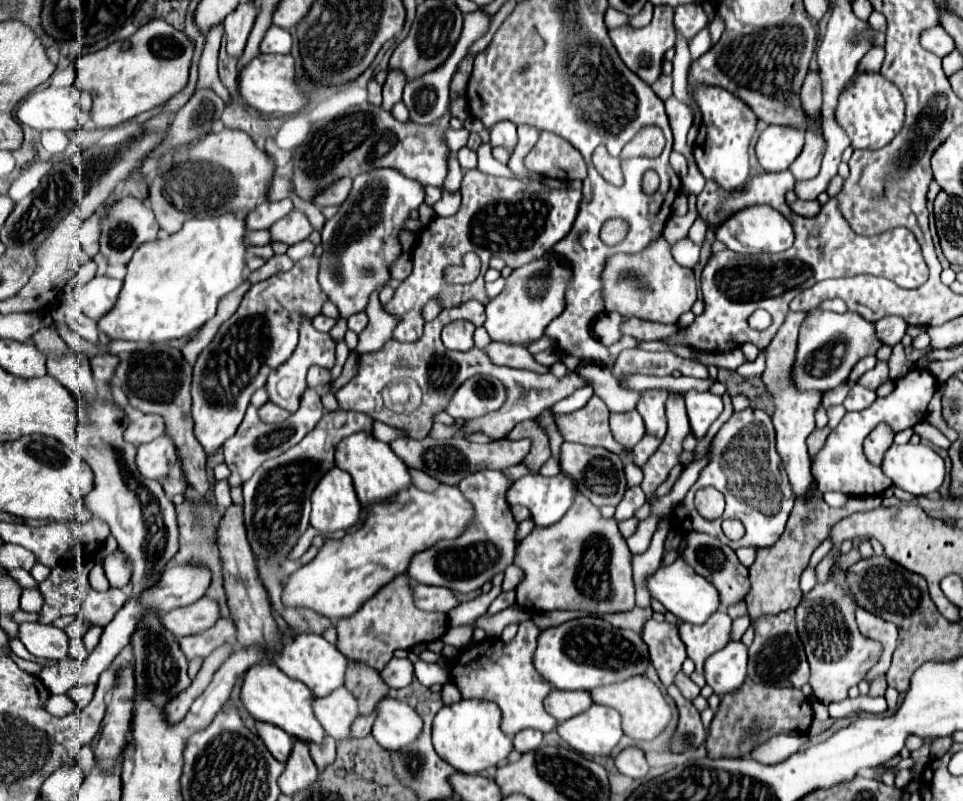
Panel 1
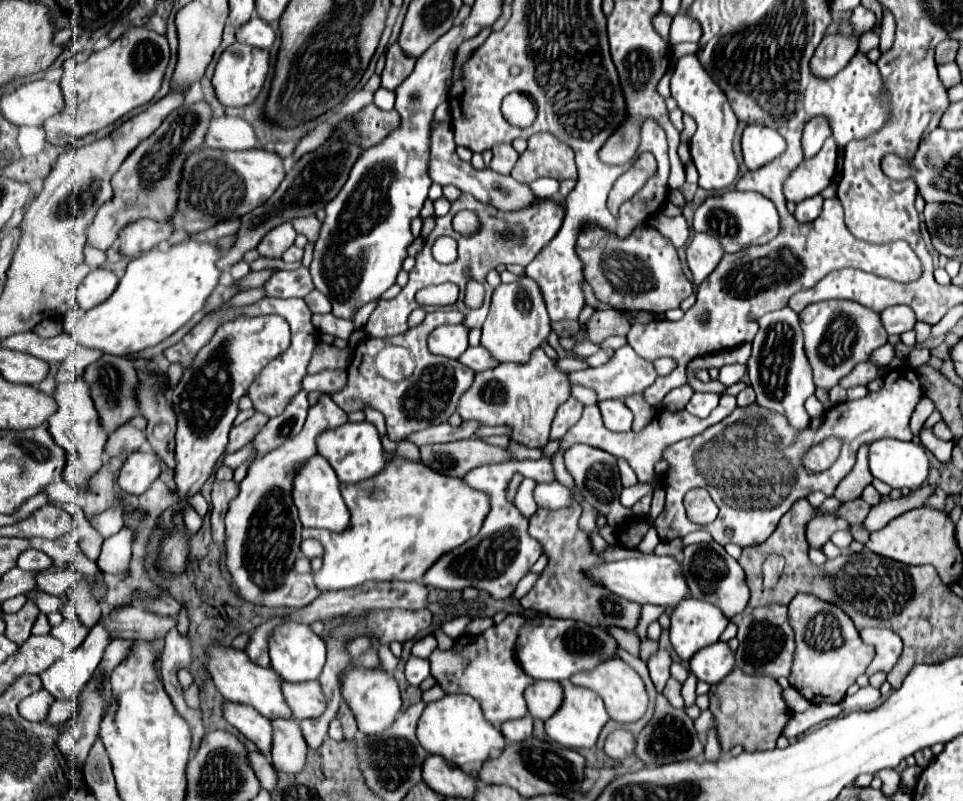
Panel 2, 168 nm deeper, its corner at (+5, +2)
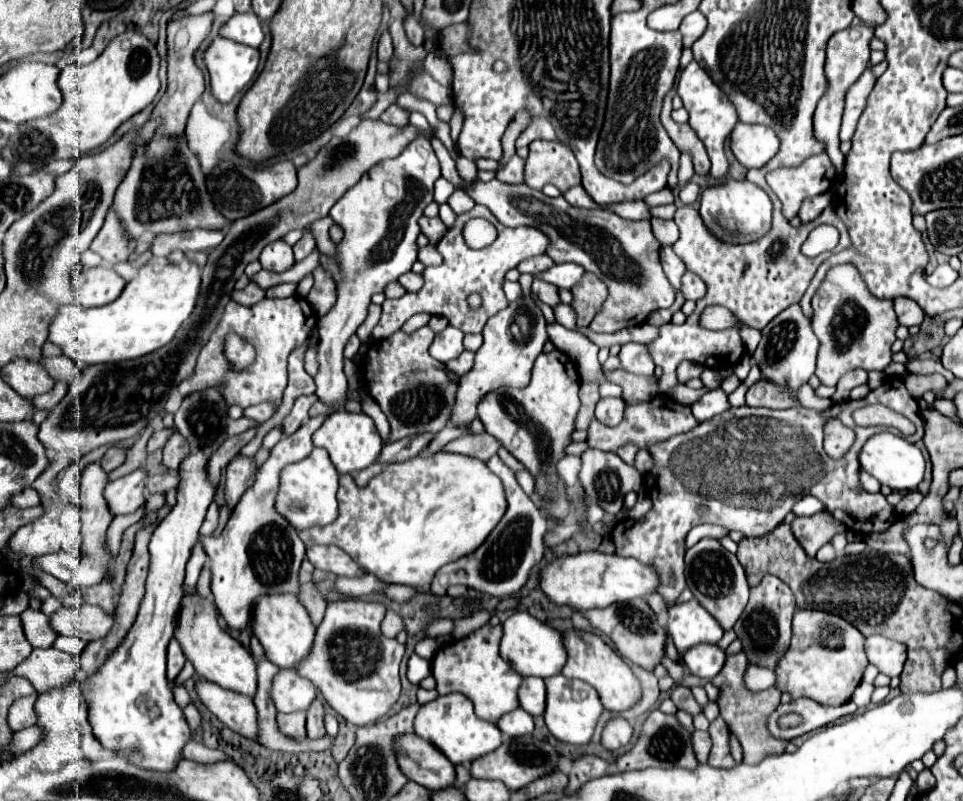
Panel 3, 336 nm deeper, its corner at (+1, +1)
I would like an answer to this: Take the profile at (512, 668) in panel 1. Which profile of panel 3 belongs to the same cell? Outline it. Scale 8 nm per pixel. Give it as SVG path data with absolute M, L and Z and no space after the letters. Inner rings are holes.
M483 625L471 635L449 645L443 645L431 661L439 695L463 693L473 701L477 717L489 723L497 723L505 713L515 711L519 707L517 689L523 681L523 677L517 671L513 671L511 665L499 655L501 637L503 637L501 625L497 627Z

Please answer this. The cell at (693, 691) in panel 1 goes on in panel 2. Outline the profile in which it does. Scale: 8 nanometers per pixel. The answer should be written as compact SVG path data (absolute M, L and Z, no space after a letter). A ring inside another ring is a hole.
M669 680L665 690L663 690L663 696L669 700L669 704L673 708L683 708L683 700L681 700L681 684L677 684L677 680Z

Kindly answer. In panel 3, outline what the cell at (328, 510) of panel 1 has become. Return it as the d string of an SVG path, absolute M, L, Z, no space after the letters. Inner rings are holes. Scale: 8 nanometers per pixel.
M313 449L309 457L299 463L287 465L281 471L281 487L277 495L277 511L295 527L307 529L315 525L329 525L339 517L339 503L337 503L337 487L339 487L339 473L333 467L329 453L325 449Z

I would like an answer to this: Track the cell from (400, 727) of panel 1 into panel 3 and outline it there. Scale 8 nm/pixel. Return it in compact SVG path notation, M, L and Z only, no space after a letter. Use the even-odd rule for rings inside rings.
M333 601L317 627L311 655L297 667L297 673L315 683L327 705L345 721L367 727L389 713L401 695L399 665L405 645L381 635L379 625L385 617L381 603L367 601Z

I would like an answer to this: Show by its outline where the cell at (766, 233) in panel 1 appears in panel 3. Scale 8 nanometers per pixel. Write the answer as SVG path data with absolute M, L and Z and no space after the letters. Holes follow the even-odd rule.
M725 181L721 185L713 185L701 193L701 219L705 227L723 243L739 245L739 243L753 243L765 237L771 229L773 217L773 203L769 195L749 181Z

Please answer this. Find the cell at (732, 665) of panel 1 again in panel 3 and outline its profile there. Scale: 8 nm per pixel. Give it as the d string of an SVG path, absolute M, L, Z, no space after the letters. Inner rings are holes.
M695 645L683 655L687 669L703 679L713 679L725 665L725 651L719 645Z

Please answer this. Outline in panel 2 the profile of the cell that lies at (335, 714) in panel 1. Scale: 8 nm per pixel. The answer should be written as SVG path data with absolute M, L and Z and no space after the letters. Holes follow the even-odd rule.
M317 680L281 682L281 692L297 720L317 718L317 716L321 716L321 710L325 710L323 692L321 692L321 686Z

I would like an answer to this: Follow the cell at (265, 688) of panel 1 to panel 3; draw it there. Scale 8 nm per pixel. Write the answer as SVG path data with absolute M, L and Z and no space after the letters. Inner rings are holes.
M197 593L185 595L181 601L181 613L175 627L175 637L181 643L181 649L185 657L193 663L195 673L203 677L205 681L217 683L223 689L255 697L257 693L257 665L251 657L251 653L233 639L227 631L221 629L217 621L217 609L213 605L213 599L199 599Z

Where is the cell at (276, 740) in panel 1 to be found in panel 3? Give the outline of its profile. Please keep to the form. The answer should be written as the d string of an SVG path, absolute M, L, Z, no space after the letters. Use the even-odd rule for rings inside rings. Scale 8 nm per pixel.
M197 681L197 693L205 707L213 715L217 715L229 729L253 741L259 739L259 717L253 699L221 689L219 685L209 681Z

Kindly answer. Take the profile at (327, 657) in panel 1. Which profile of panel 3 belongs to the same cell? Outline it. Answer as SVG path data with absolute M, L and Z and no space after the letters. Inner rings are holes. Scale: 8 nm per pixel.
M295 595L259 597L253 609L251 627L265 649L265 657L281 669L295 669L311 653L315 641L315 627L307 615L307 609Z

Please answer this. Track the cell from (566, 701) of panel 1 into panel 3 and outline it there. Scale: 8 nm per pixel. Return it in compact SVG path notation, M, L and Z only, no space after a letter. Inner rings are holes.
M525 677L523 683L521 683L521 687L519 687L519 705L527 713L531 713L533 717L537 717L537 715L543 715L545 701L547 701L547 693L545 693L543 679Z

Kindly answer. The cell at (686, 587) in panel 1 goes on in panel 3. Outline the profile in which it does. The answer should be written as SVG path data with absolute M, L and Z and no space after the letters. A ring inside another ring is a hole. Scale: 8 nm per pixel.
M579 551L575 555L563 555L547 565L541 573L539 589L557 605L571 605L575 609L607 607L611 603L631 601L635 597L645 599L661 585L661 577L653 565L645 565L633 557L605 555L599 551Z

